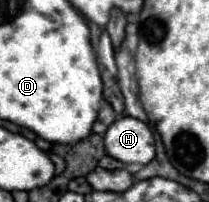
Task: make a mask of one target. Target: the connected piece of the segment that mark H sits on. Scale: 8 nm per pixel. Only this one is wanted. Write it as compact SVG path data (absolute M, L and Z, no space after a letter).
M134 117L116 119L104 135L106 153L122 163L148 165L154 159L154 135L146 123Z

